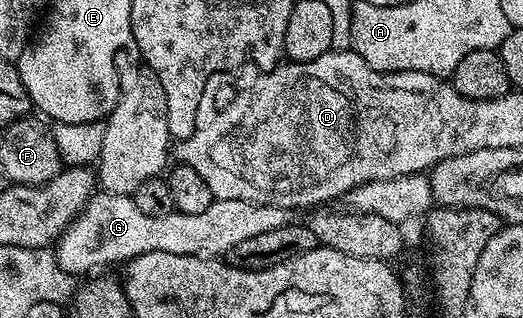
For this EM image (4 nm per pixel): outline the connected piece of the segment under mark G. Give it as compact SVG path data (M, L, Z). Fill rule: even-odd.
M98 192L90 197L83 212L75 218L65 232L55 242L55 256L63 271L80 275L101 271L104 265L127 263L132 257L147 255L151 251L171 251L171 255L228 255L232 249L239 247L254 235L263 235L267 231L275 231L279 227L290 224L290 210L280 209L278 205L260 205L243 199L213 200L211 207L203 211L203 215L183 215L176 211L167 215L143 215L139 207L135 207L132 196L119 193Z

